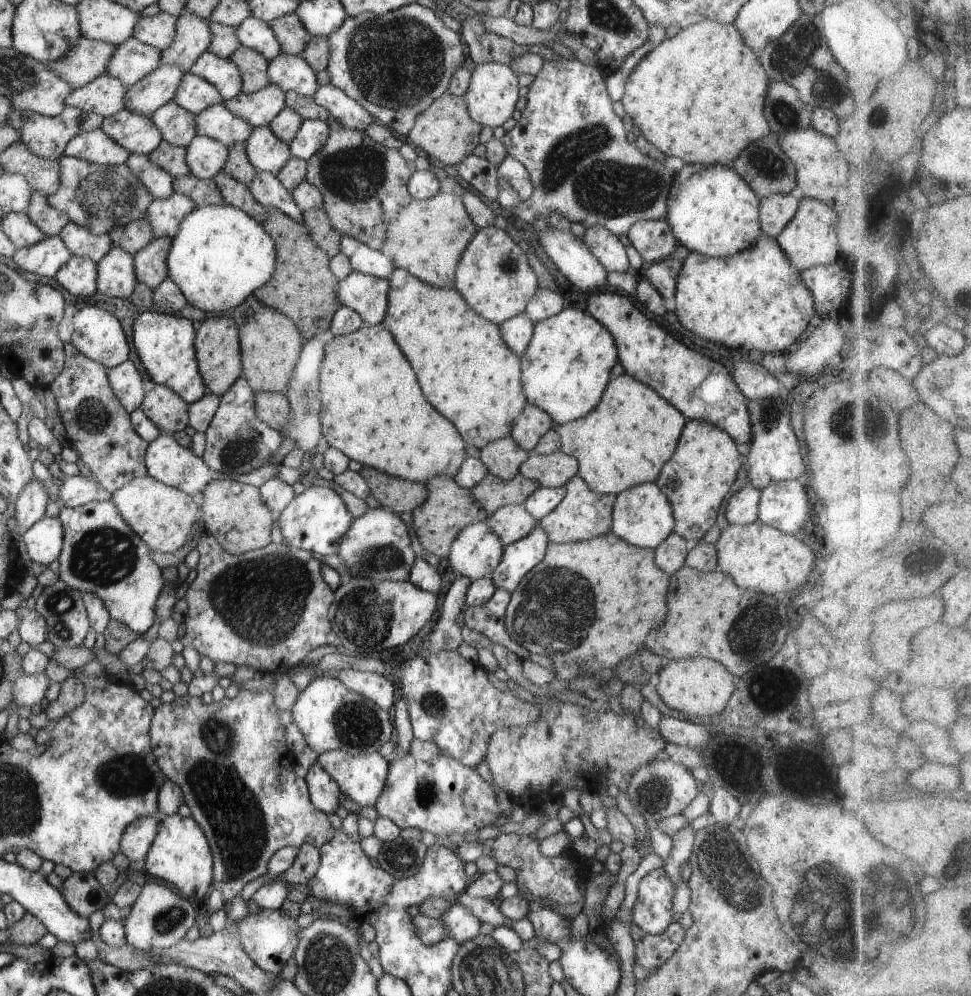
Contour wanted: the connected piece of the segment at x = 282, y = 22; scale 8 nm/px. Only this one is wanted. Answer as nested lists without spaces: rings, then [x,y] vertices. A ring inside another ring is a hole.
[[[296,13],[279,16],[269,23],[280,43],[281,52],[287,55],[299,55],[312,38]]]

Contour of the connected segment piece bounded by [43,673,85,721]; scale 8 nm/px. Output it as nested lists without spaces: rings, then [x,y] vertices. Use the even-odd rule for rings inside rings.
[[[69,674],[64,682],[61,683],[61,691],[55,700],[51,700],[43,711],[50,721],[58,720],[76,708],[85,697],[85,686],[82,681],[74,674]]]

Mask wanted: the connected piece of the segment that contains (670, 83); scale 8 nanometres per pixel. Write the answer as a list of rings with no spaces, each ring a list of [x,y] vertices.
[[[706,19],[698,22],[698,24],[679,30],[676,36],[665,38],[656,48],[651,50],[645,57],[642,57],[629,76],[625,77],[625,80],[623,95],[620,100],[625,108],[625,113],[632,118],[636,132],[640,133],[648,142],[652,142],[653,146],[656,146],[666,156],[678,156],[678,158],[682,158],[684,162],[690,164],[730,166],[731,162],[748,144],[772,134],[764,114],[764,101],[770,78],[760,64],[758,53],[754,52],[743,41],[742,35],[733,24],[722,24],[718,21]]]

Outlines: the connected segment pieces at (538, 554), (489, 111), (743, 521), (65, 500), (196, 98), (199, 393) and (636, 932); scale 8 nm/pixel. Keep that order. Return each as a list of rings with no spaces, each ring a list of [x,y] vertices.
[[[538,524],[528,536],[503,548],[500,564],[491,572],[495,588],[512,592],[517,584],[544,558],[549,538]]]
[[[492,61],[472,66],[472,76],[469,80],[468,90],[463,94],[469,115],[483,127],[498,128],[512,117],[516,108],[520,87],[518,77],[508,65]]]
[[[747,485],[726,504],[726,520],[730,525],[747,525],[759,520],[760,490]]]
[[[81,475],[67,477],[61,485],[55,504],[62,507],[79,507],[92,501],[111,500],[112,493],[98,484],[92,477]]]
[[[188,72],[180,79],[180,84],[171,101],[196,116],[205,108],[223,104],[225,100],[220,96],[216,87]]]
[[[147,311],[138,316],[132,333],[132,346],[136,348],[148,376],[156,384],[171,388],[188,404],[200,400],[208,392],[196,362],[195,329],[192,321],[185,317]]]
[[[632,922],[631,936],[635,942],[635,960],[638,966],[654,971],[679,948],[685,937],[686,925],[673,923],[661,934],[651,935]]]

